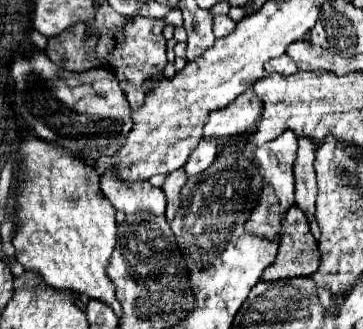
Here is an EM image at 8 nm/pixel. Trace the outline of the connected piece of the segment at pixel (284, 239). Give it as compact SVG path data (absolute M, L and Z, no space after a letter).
M270 184L260 190L258 202L256 202L254 210L250 212L250 218L248 218L248 224L246 224L246 232L248 234L258 234L262 238L276 238L278 240L278 256L276 256L274 264L270 268L266 268L264 280L310 276L312 272L316 272L320 252L318 252L314 236L310 234L310 222L308 222L306 214L296 206L288 208L286 214L280 214L278 196L276 196L276 192L272 190Z

